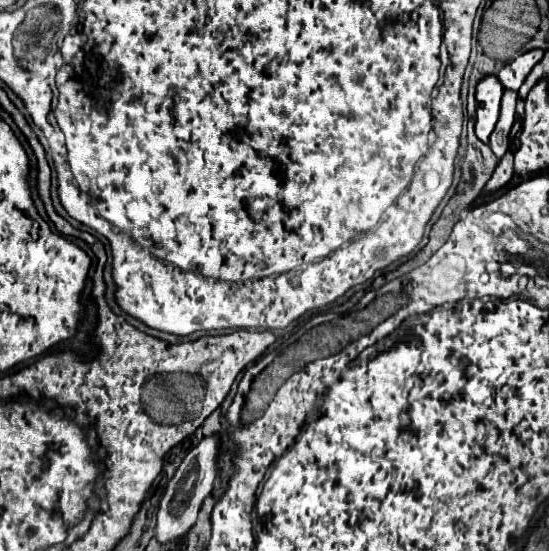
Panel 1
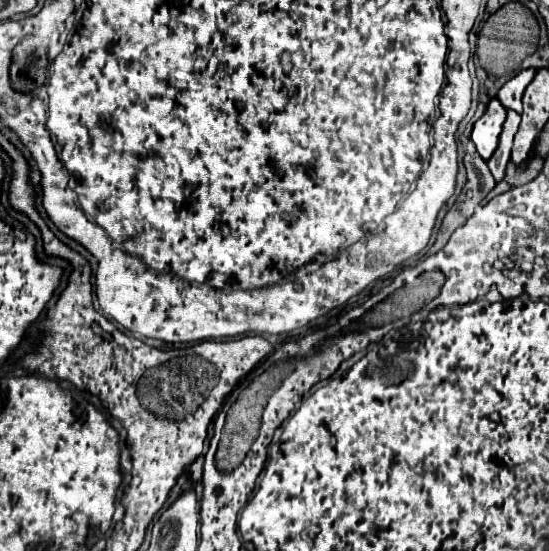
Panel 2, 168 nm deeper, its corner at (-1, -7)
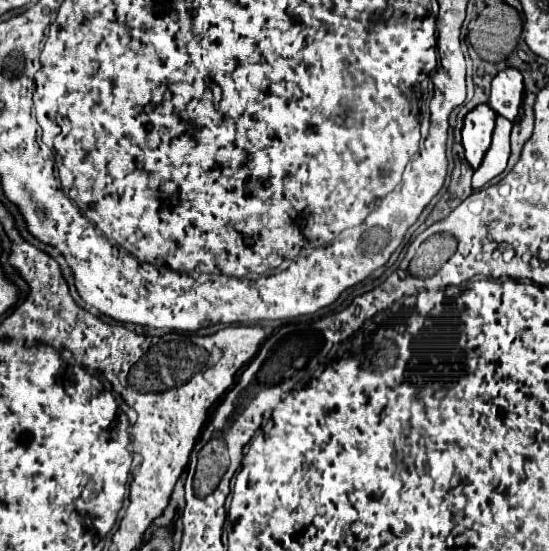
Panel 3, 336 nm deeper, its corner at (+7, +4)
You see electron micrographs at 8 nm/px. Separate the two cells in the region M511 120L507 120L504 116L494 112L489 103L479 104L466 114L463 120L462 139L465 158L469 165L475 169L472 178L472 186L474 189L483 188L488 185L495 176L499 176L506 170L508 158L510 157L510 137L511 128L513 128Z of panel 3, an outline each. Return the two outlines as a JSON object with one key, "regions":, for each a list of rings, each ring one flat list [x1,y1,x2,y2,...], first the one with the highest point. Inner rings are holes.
{"regions":[[[489,103,479,104,463,120,462,139,465,158,474,169,479,168,492,142,498,114]],[[497,116,490,148,485,153,479,168,476,168,473,173,472,186,474,189,483,188,495,176,499,176,506,170,510,157,509,135,511,135,513,125,511,120,507,120,504,116]]]}

